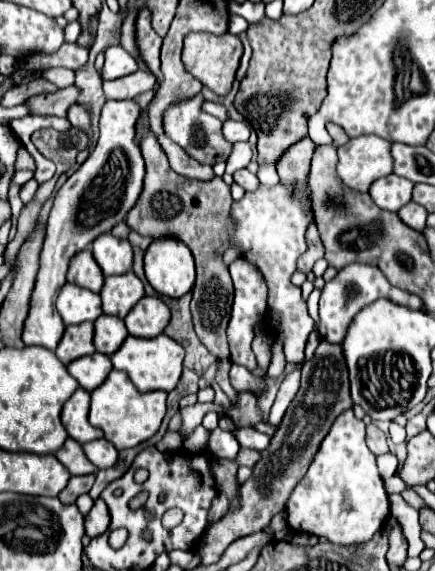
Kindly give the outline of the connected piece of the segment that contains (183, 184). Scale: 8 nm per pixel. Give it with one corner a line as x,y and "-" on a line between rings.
148,108
136,124
136,132
140,134
140,148
146,160
146,178
144,178
144,192
140,194
136,208
128,212
126,224
130,226
130,230
136,230
138,234
150,238
160,238
164,232
164,236
174,236
192,250
196,260
196,284
192,288
192,306
190,306
194,318
194,330
212,356
216,356
218,360
228,360
230,346
226,328
232,314
234,288
228,266
224,264
220,250
228,244
230,232
234,228
232,224
234,220
230,216
230,208
234,202
230,196
230,186
226,186
220,176
202,182
176,174
170,168
168,156
162,150
156,134
150,130

